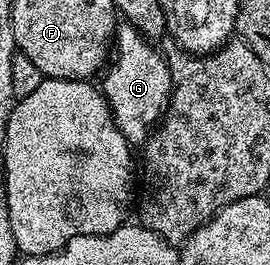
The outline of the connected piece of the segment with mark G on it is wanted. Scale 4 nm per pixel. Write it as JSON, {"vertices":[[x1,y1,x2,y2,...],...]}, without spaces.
{"vertices":[[119,23,112,41,112,55,100,76,100,91,114,116,114,125,134,146,141,145,163,119,170,106,170,93,174,90,165,55,149,43,153,44,135,25]]}

